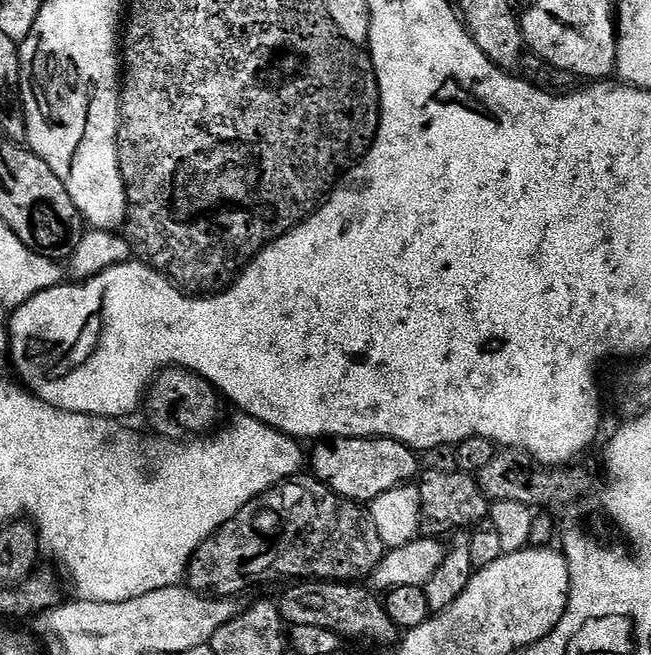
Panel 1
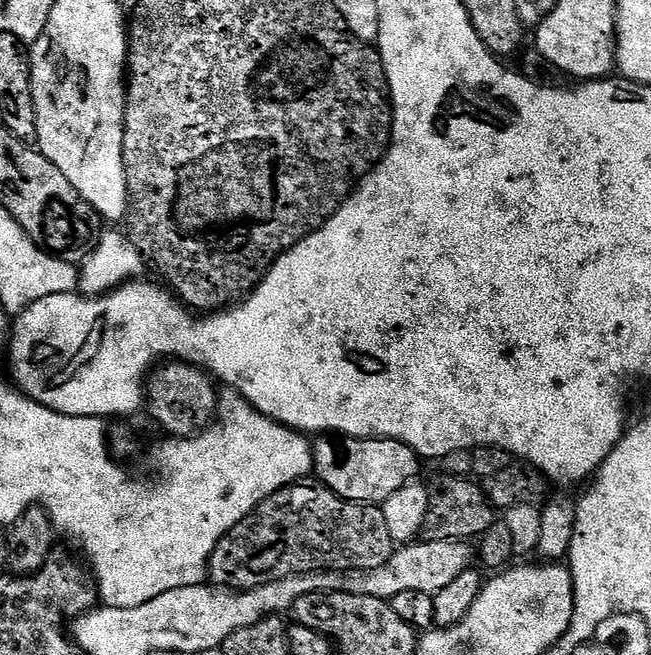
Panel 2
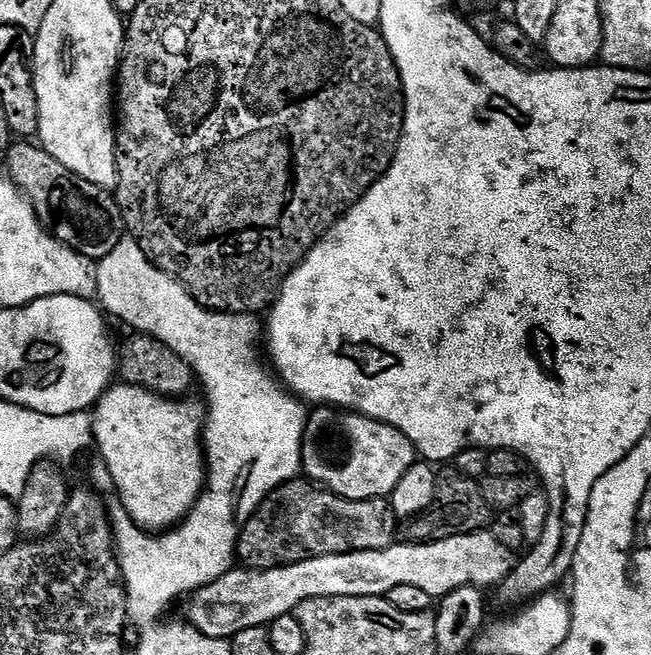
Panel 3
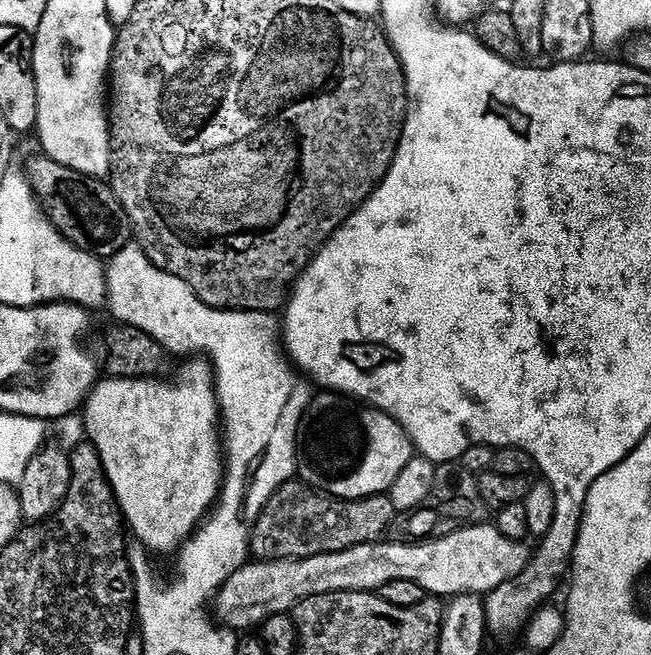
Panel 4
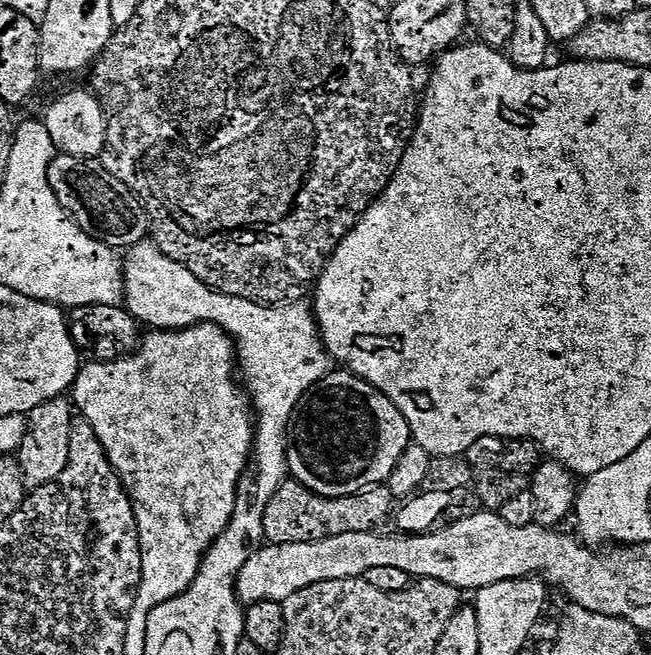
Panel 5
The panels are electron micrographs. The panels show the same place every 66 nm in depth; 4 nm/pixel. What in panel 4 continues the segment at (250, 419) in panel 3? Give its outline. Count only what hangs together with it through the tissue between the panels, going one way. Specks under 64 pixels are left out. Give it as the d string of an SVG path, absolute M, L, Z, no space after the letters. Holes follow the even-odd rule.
M129 242L122 251L115 253L113 257L109 259L106 266L107 274L107 288L108 288L108 306L112 308L112 312L121 325L127 326L131 329L137 328L151 338L155 340L157 344L161 344L165 350L169 353L175 354L175 352L192 352L188 354L200 354L203 353L205 357L210 358L210 363L214 369L214 375L216 378L216 387L218 389L218 395L220 397L220 409L221 409L221 421L224 431L224 453L225 453L225 480L221 485L220 499L216 504L216 511L209 515L205 519L205 525L210 531L213 529L215 522L221 524L227 524L233 520L236 512L236 506L234 504L234 498L238 498L242 494L242 489L246 486L246 470L256 470L254 474L254 486L252 488L252 494L249 496L246 504L254 511L257 511L262 505L267 503L267 499L273 495L284 483L289 483L297 473L298 459L299 459L299 437L302 430L303 420L307 415L308 409L312 404L312 397L310 398L309 390L300 386L299 380L296 378L297 373L291 364L289 359L286 359L286 354L282 341L282 324L279 319L271 312L238 312L235 310L225 310L222 308L211 308L202 304L196 296L196 292L186 283L182 278L175 276L173 272L165 272L163 268L153 266L151 255L143 252L142 249L136 245L136 242Z

